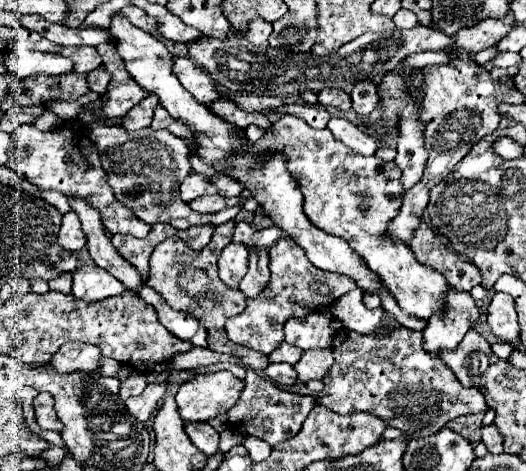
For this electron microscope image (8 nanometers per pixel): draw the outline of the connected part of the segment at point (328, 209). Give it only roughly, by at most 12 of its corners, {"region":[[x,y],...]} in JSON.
{"region":[[285,114],[251,146],[289,158],[305,214],[429,320],[451,286],[385,228],[401,172]]}

